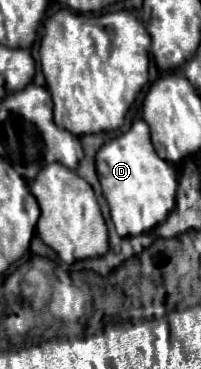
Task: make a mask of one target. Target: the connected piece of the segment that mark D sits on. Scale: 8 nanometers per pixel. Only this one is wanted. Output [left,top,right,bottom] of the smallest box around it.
[96,120,178,236]

